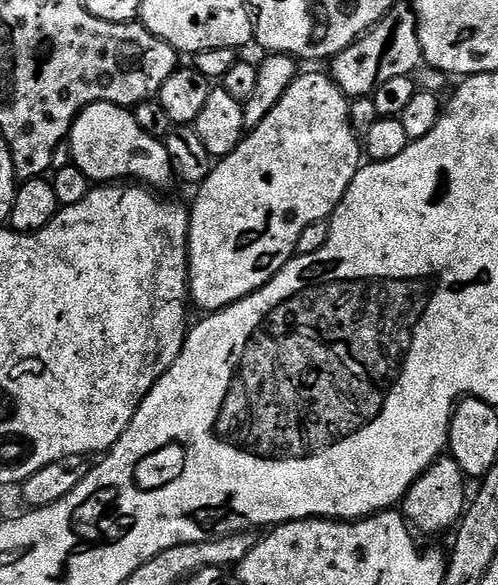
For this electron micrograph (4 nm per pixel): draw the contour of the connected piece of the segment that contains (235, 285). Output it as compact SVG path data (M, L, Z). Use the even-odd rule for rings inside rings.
M309 72L298 75L286 90L286 93L279 98L278 105L259 126L255 126L253 131L246 135L245 139L239 142L239 146L231 154L220 157L214 163L211 174L196 189L197 197L189 208L189 298L192 307L202 308L202 313L212 314L221 312L225 308L230 308L235 302L239 302L244 296L249 296L252 292L258 292L263 285L272 280L283 266L292 260L299 242L299 234L311 226L311 222L329 220L333 211L337 208L337 203L343 198L343 194L351 186L357 171L363 167L363 144L358 133L353 131L353 121L349 118L349 106L351 100L341 93L339 86L333 81L332 75L321 72Z

